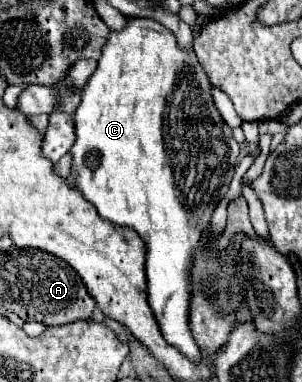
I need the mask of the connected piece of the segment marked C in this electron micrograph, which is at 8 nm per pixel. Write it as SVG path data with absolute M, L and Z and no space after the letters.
M129 19L129 25L121 31L111 31L105 47L103 47L103 55L99 59L99 65L93 73L93 77L89 79L85 91L83 91L83 99L81 105L75 111L75 143L69 149L71 151L71 183L73 187L89 201L93 203L93 207L97 209L97 213L119 225L119 227L129 227L133 229L145 243L145 273L147 273L147 299L149 299L149 307L159 323L159 329L165 337L165 341L173 347L177 347L183 355L187 355L191 361L199 363L201 361L201 349L197 347L197 341L193 339L191 327L189 327L189 303L191 303L191 269L193 269L193 259L199 251L201 245L201 237L203 231L209 227L211 215L217 207L217 203L223 199L223 195L229 189L231 177L235 173L235 165L237 165L237 157L239 157L239 143L233 139L231 129L227 127L227 123L221 119L221 115L217 113L213 99L211 99L211 81L209 77L203 73L195 53L185 53L177 47L175 37L157 21L153 19Z

